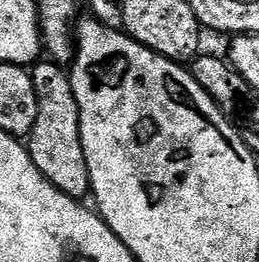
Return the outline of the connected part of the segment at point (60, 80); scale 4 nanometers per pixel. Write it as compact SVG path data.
M41 61L32 68L35 97L39 101L39 117L35 117L35 129L27 136L29 155L35 161L39 173L55 185L67 197L81 201L90 194L89 170L85 150L81 144L81 114L71 89L69 71L62 64Z

